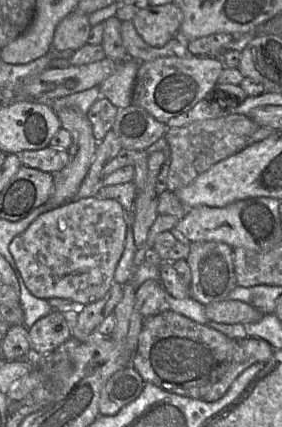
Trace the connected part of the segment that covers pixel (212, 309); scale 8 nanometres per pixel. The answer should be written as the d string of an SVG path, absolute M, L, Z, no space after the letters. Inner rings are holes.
M224 300L207 304L205 313L210 321L226 324L255 323L264 315L258 309L238 300Z

